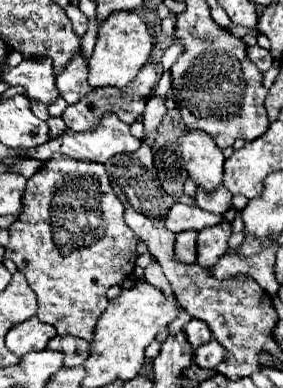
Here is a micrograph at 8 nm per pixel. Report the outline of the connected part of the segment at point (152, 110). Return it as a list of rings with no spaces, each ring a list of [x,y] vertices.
[[[157,94],[147,100],[145,114],[143,114],[143,124],[145,124],[145,132],[147,132],[147,134],[153,132],[153,130],[159,126],[161,118],[165,116],[165,112],[167,112],[165,100],[167,100],[165,96],[157,96]]]

